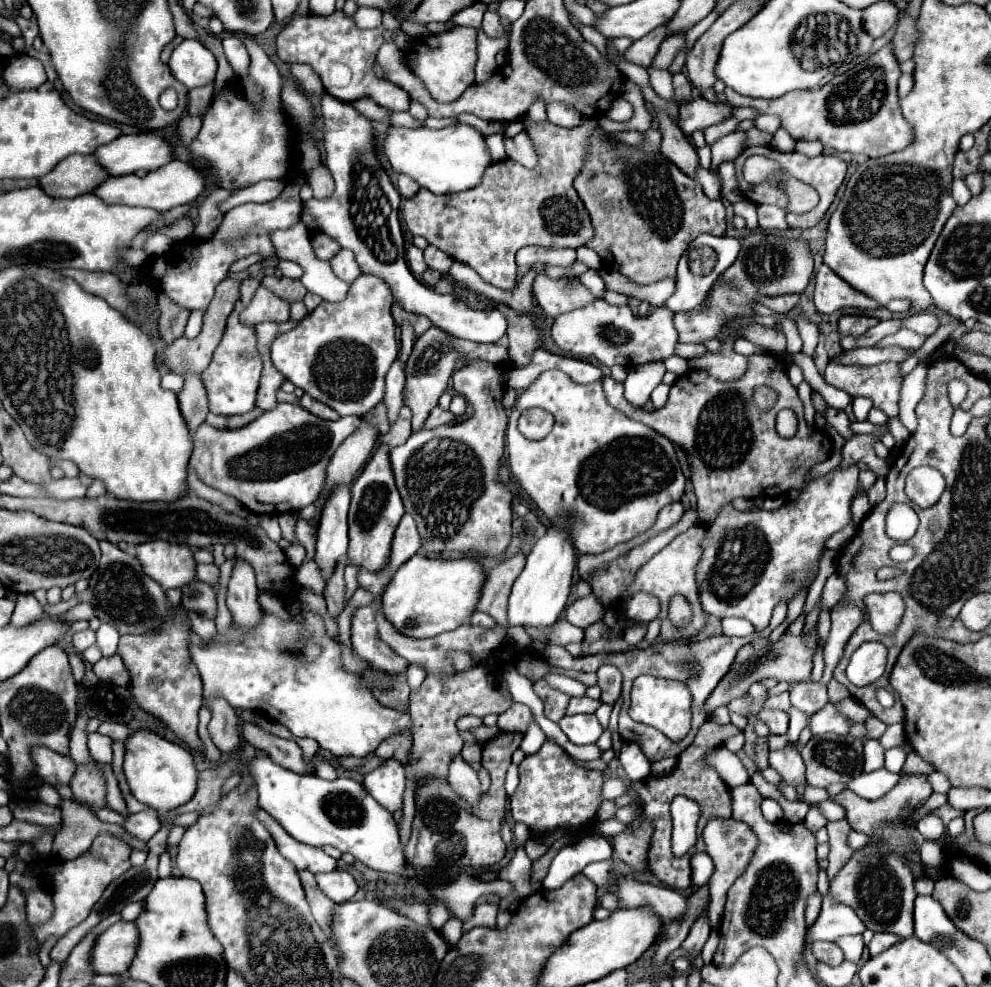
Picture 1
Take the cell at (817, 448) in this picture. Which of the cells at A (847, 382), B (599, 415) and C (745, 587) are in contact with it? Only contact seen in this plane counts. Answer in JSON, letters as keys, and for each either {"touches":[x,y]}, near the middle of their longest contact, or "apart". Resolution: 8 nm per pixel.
{"A":"apart","B":{"touches":[633,419]},"C":{"touches":[717,513]}}

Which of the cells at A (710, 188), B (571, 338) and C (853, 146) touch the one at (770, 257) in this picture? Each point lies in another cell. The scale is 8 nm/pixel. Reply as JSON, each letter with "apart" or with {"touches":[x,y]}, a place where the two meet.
{"A":"apart","B":{"touches":[675,327]},"C":"apart"}

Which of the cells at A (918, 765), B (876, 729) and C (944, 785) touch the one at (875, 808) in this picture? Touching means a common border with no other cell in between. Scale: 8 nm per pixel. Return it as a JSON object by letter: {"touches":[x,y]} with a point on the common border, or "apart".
{"A":{"touches":[914,773]},"B":"apart","C":{"touches":[930,783]}}

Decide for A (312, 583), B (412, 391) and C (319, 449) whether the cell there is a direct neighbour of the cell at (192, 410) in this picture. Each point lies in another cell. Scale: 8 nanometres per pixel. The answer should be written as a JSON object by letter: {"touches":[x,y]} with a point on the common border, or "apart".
{"A":"apart","B":"apart","C":{"touches":[198,426]}}

